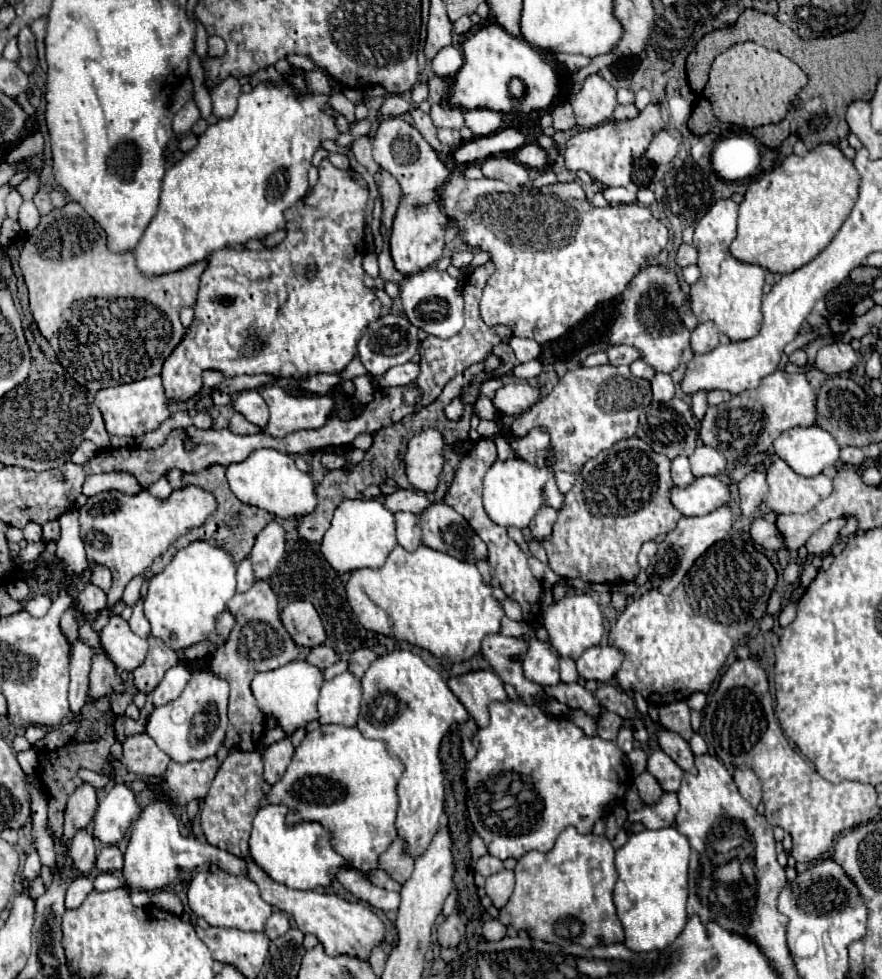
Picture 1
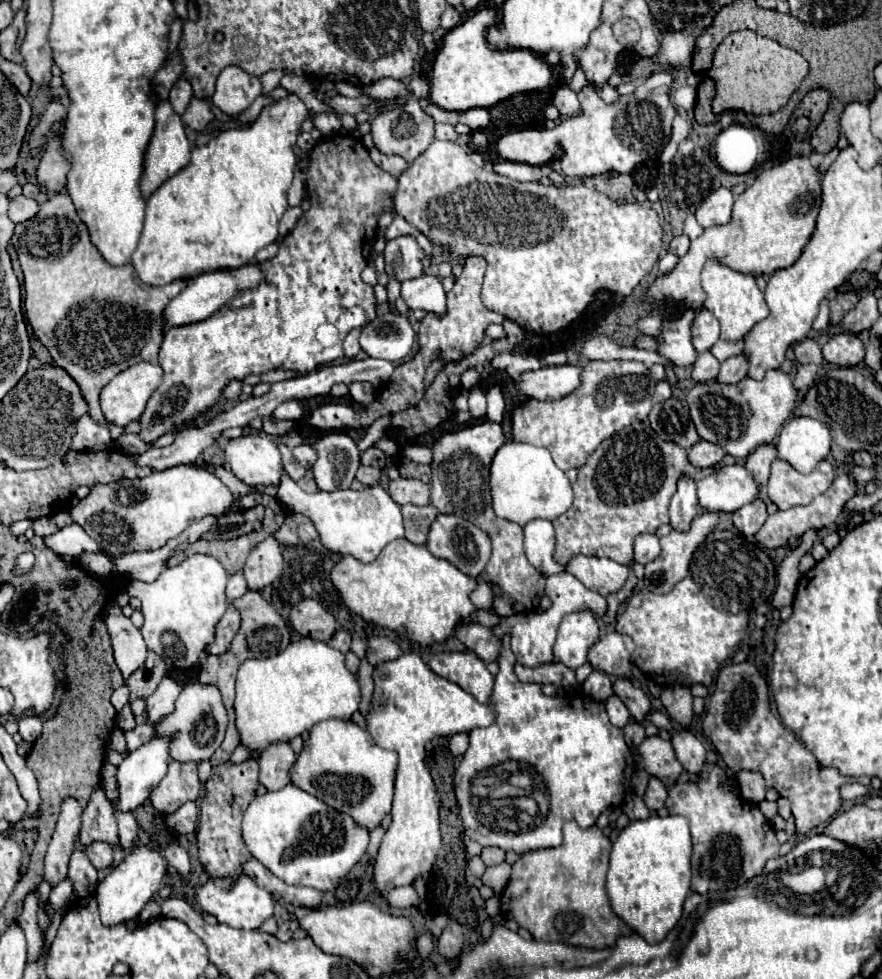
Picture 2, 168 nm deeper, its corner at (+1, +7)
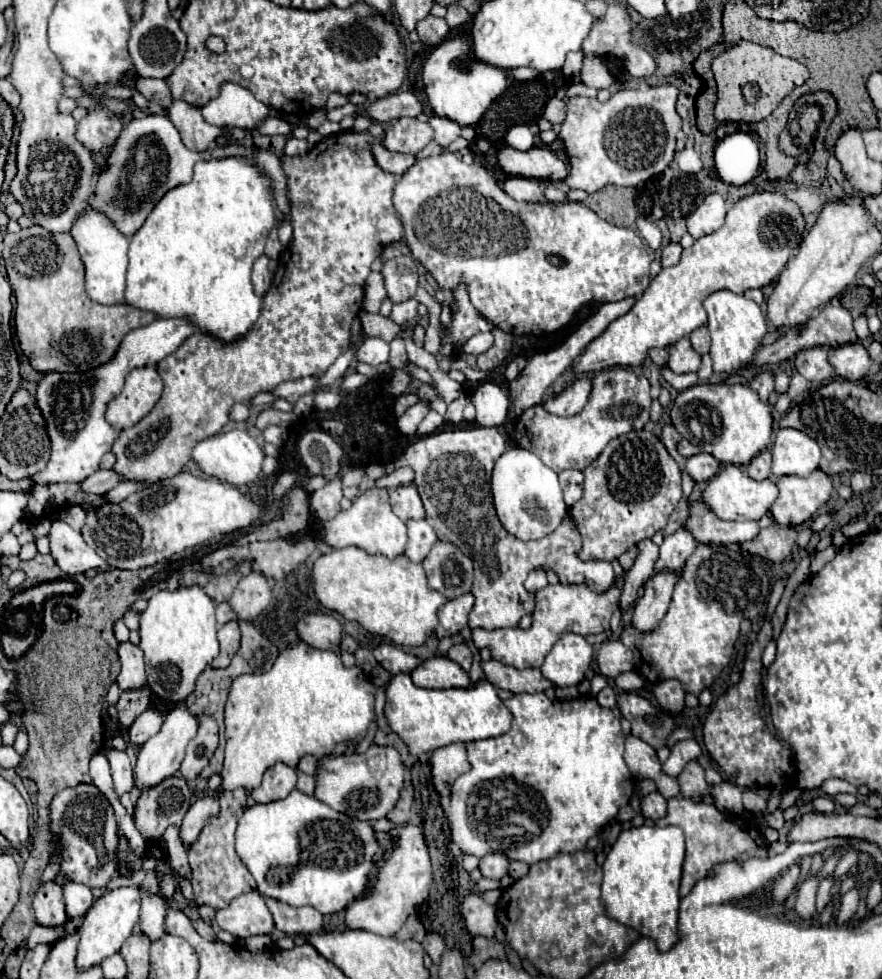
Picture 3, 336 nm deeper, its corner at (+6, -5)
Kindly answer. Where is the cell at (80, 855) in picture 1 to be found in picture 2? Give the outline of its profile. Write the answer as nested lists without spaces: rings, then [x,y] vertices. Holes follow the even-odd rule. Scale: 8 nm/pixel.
[[[77,848],[77,850],[73,850],[73,854],[71,854],[71,862],[69,862],[69,878],[73,880],[73,884],[75,884],[75,892],[77,892],[77,896],[87,896],[89,892],[87,892],[87,884],[89,882],[97,882],[97,870],[93,868],[93,864],[91,864],[91,860],[89,860],[89,856],[85,854],[85,850],[83,848]]]

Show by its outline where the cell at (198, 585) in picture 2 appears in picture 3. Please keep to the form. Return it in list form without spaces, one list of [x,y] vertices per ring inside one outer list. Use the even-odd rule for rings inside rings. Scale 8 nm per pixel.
[[[200,586],[178,588],[174,592],[162,590],[148,600],[148,608],[140,616],[140,638],[142,638],[140,648],[146,656],[148,686],[152,688],[152,692],[160,700],[164,700],[168,704],[186,702],[186,698],[192,694],[192,688],[194,688],[200,672],[206,666],[210,666],[210,662],[218,656],[216,632],[218,632],[218,624],[216,624],[216,618],[214,618],[214,604]]]

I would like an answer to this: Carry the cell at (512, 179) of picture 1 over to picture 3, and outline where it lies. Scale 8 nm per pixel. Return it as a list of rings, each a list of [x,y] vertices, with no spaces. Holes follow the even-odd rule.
[[[510,178],[502,188],[518,202],[544,202],[544,194],[534,178]]]

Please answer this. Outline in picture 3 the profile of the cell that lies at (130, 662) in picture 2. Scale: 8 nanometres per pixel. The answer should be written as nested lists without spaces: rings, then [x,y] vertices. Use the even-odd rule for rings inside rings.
[[[124,642],[118,648],[118,656],[122,662],[122,670],[118,676],[118,686],[122,690],[136,690],[146,686],[146,670],[144,670],[144,652],[130,644]]]

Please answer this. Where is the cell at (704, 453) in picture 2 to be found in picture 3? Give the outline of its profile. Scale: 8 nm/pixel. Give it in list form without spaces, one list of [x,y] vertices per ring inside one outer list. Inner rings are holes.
[[[706,452],[690,456],[686,462],[686,472],[698,484],[708,482],[712,476],[716,476],[718,470],[720,470],[720,460],[716,460],[712,454],[706,454]]]

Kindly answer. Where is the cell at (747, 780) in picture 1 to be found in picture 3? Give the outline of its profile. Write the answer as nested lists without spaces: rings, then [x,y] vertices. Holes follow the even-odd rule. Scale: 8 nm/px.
[[[744,790],[744,808],[754,814],[762,814],[766,810],[766,800],[754,790]]]

